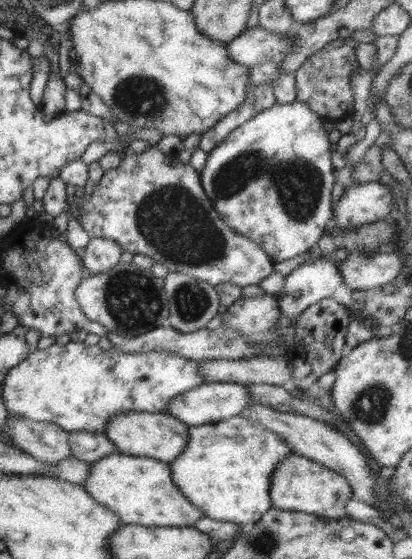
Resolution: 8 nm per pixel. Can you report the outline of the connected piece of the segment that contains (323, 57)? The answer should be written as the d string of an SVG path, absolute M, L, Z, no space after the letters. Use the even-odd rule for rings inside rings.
M349 37L339 38L330 41L325 47L311 55L295 72L298 89L296 100L330 121L336 122L351 116L354 95L350 79L357 71L361 71L361 64L355 55L356 43Z

